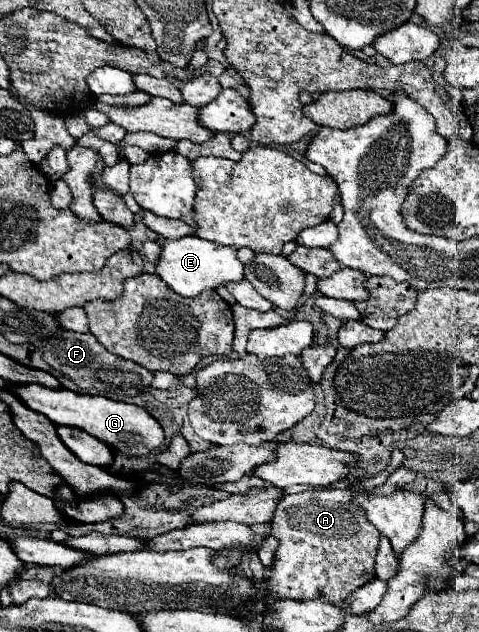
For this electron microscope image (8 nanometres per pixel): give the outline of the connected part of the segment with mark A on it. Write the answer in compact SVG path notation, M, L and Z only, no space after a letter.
M315 490L315 492L301 492L301 494L287 494L275 510L271 526L271 536L279 540L279 550L275 556L275 564L271 566L267 582L267 590L277 598L325 598L335 606L343 606L343 600L359 586L367 584L375 578L373 558L377 552L379 530L367 520L367 512L355 504L353 490Z

